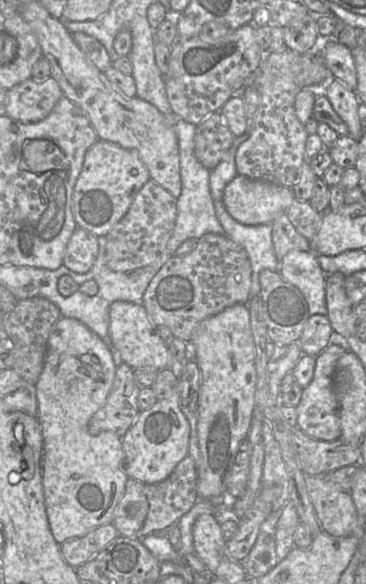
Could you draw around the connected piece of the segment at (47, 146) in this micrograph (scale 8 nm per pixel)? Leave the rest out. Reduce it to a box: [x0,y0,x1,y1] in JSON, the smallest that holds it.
[22,139,64,173]

